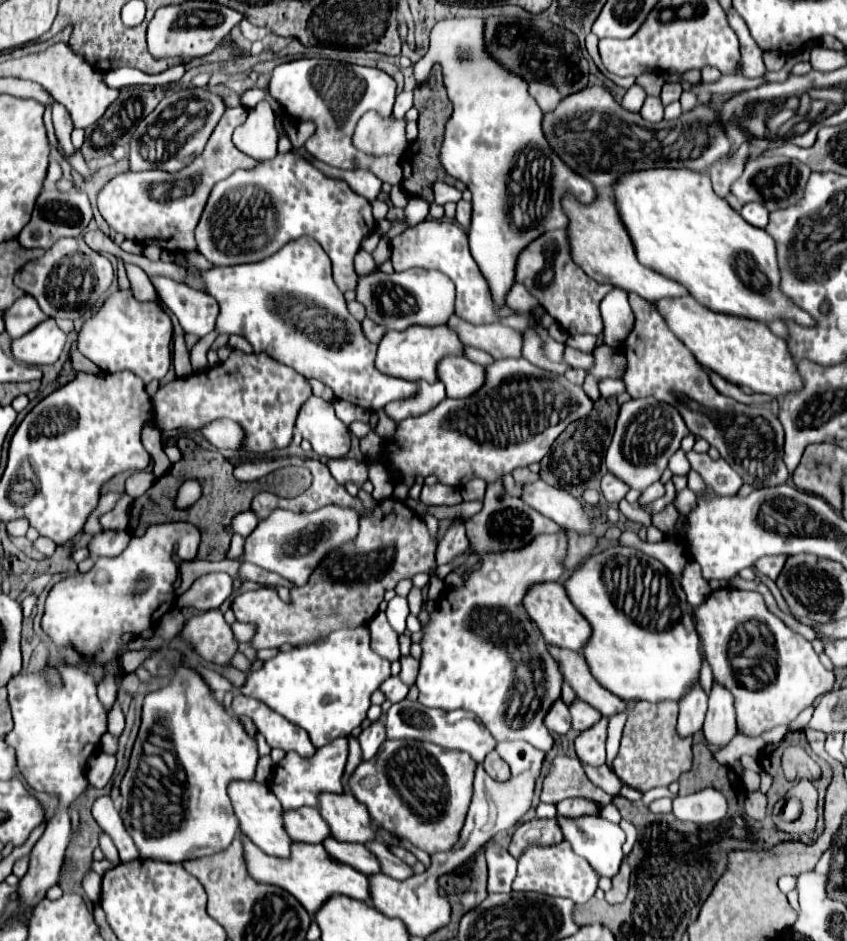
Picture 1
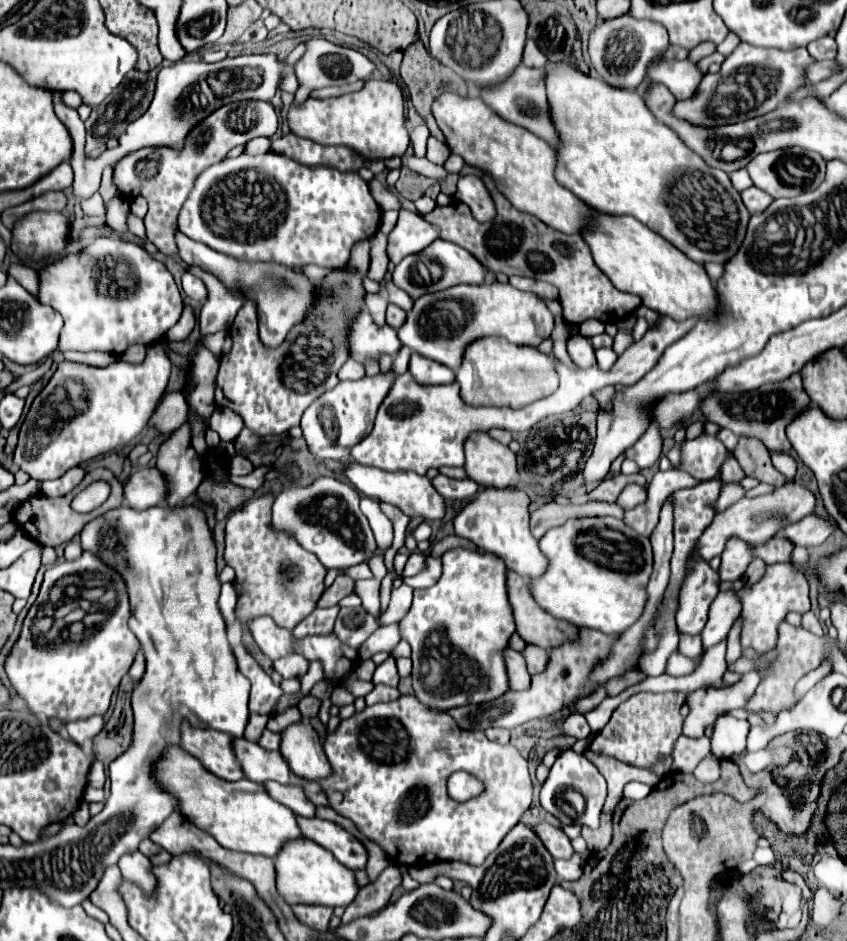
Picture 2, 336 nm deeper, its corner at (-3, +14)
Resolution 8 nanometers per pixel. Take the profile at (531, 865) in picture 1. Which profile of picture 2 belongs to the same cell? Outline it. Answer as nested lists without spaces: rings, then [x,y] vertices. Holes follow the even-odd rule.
[[[574,854],[568,860],[556,860],[556,874],[558,880],[578,880],[582,876],[582,860],[578,858],[578,854]]]

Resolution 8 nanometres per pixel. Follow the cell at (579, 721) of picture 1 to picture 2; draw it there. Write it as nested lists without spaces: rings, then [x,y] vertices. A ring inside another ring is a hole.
[[[526,644],[526,648],[522,650],[522,656],[526,660],[526,666],[528,666],[528,672],[534,674],[534,672],[540,672],[544,666],[546,666],[546,660],[548,660],[548,650],[536,646],[536,644]]]

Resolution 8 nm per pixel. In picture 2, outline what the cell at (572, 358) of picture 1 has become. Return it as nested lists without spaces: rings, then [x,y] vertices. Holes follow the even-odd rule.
[[[458,284],[442,292],[424,294],[414,302],[398,338],[414,352],[458,370],[468,344],[484,336],[504,336],[514,344],[534,344],[550,338],[554,316],[532,292],[516,290],[510,284]]]

